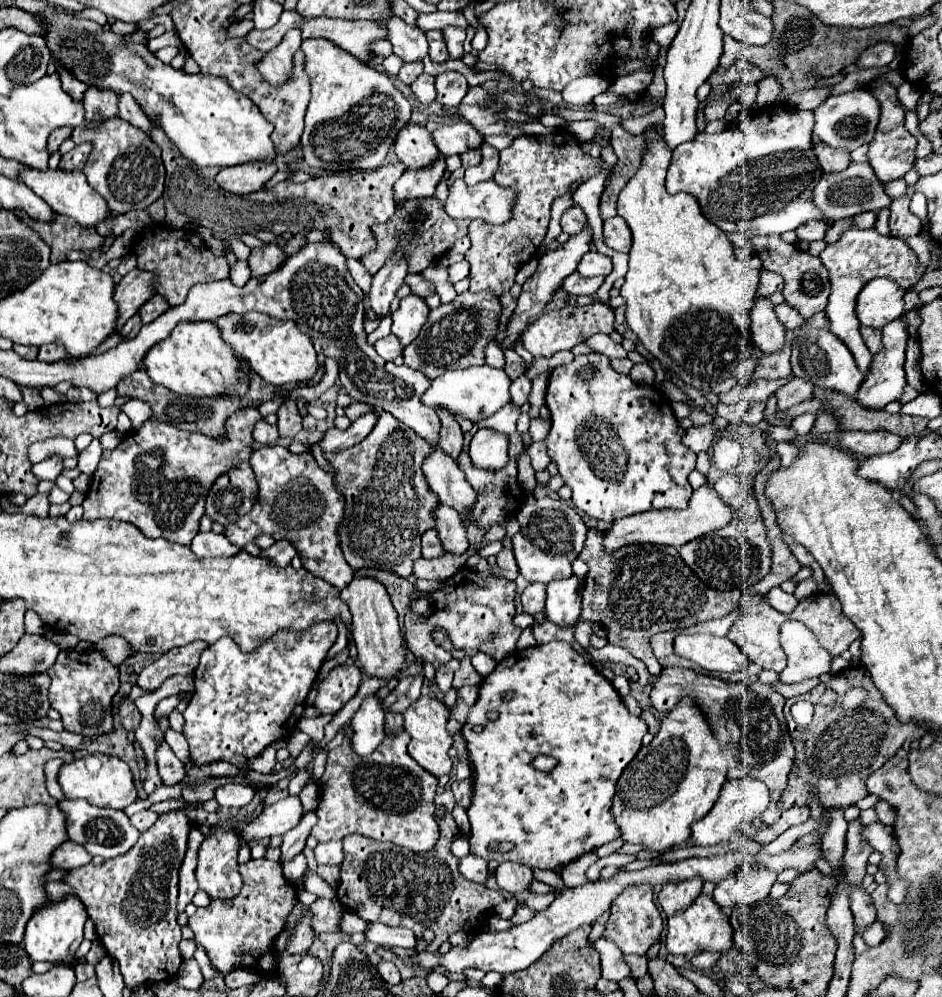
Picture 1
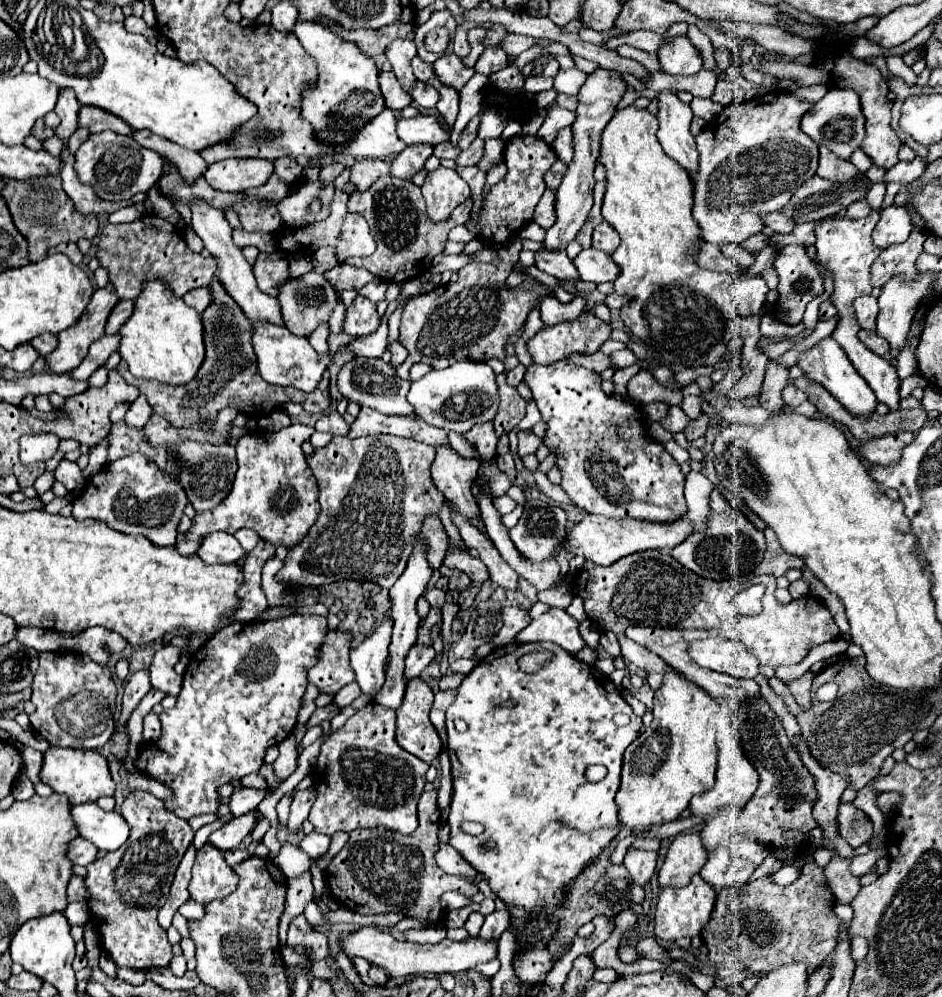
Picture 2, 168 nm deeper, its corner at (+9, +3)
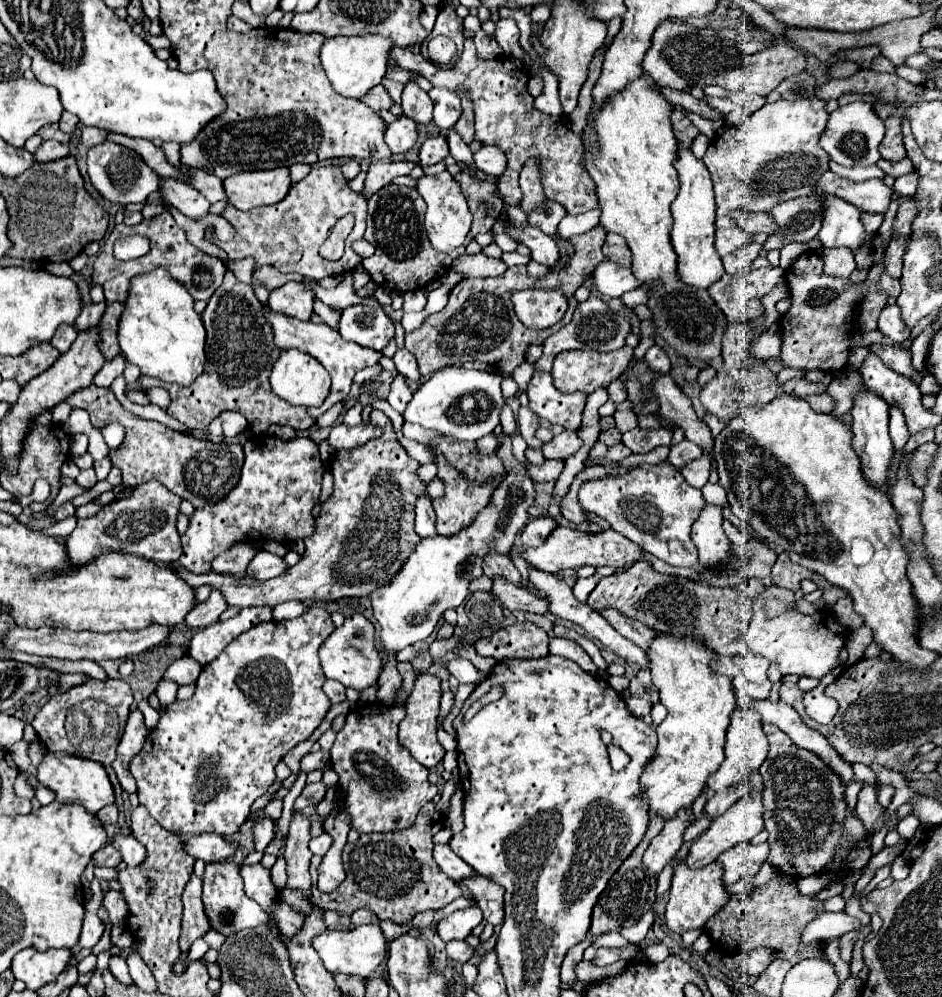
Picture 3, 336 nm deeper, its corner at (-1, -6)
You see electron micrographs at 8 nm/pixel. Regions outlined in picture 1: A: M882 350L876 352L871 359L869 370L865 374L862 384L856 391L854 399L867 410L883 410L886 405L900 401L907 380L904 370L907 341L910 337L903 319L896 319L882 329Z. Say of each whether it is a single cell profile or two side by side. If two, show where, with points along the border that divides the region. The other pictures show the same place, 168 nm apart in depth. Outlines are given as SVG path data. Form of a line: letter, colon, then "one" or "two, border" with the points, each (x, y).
A: one

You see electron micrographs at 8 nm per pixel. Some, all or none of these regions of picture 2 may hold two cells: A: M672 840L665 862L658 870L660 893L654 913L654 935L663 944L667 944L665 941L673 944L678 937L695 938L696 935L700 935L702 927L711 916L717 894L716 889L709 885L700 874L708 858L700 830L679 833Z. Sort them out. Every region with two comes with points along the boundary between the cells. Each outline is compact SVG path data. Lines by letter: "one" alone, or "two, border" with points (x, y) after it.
A: two, border (699, 873), (697, 872), (682, 886), (664, 885), (660, 887)

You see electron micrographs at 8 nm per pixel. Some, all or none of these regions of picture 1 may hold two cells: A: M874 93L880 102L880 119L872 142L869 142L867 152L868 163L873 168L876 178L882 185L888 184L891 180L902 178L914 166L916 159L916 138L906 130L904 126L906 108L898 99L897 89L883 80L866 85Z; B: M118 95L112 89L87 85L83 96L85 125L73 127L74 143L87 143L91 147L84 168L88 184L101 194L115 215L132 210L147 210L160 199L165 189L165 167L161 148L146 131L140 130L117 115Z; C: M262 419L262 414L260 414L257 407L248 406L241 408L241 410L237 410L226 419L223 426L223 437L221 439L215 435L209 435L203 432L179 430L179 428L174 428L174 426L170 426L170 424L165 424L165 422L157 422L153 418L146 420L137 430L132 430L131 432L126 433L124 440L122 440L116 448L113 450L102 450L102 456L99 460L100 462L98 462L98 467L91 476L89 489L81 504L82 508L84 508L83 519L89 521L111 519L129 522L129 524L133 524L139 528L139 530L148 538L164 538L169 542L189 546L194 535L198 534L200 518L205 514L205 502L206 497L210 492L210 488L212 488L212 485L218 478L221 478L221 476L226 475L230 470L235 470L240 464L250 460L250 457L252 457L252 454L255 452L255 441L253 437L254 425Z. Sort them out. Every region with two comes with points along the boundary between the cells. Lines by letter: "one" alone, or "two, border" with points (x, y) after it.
A: one
B: two, border (117, 115), (101, 119), (93, 126), (85, 124)
C: one

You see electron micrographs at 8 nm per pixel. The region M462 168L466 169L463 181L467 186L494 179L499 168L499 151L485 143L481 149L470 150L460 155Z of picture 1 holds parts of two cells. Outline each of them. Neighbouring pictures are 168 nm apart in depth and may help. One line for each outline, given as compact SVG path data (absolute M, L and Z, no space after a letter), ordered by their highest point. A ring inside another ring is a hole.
M491 144L481 146L481 161L476 166L466 169L463 181L467 186L474 186L478 182L494 179L499 168L499 151Z
M481 149L470 150L465 152L465 154L460 155L462 160L462 168L468 169L472 166L476 166L481 161Z

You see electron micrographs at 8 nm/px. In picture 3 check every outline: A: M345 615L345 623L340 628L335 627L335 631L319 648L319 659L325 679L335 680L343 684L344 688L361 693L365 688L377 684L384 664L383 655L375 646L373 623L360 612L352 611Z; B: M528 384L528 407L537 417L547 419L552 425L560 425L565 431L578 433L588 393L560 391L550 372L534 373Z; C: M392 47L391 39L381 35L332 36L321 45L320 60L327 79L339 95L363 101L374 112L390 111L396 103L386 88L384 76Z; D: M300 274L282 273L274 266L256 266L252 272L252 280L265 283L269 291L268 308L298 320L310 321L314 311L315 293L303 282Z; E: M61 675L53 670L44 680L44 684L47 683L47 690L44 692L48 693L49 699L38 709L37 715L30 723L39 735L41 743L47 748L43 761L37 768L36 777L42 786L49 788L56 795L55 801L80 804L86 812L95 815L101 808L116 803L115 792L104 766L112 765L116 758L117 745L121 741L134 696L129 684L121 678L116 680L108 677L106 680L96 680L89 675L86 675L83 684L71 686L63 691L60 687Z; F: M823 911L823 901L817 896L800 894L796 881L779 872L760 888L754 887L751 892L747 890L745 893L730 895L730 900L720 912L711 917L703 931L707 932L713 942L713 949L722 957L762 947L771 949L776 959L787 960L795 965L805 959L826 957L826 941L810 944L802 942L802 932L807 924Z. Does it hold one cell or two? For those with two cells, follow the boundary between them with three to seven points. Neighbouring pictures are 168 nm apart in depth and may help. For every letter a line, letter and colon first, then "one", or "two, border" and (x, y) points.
A: one
B: one
C: two, border (384, 82), (375, 85), (363, 100)
D: two, border (302, 282), (287, 281), (269, 292)
E: two, border (47, 751), (65, 751), (72, 755), (98, 761), (103, 766)
F: one

